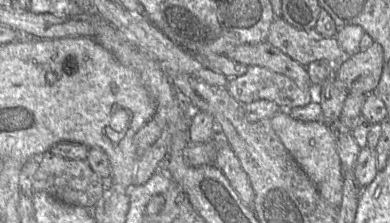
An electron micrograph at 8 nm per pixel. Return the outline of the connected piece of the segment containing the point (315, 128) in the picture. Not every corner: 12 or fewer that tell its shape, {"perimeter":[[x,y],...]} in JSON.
{"perimeter":[[281,110],[271,125],[321,197],[339,207],[342,168],[328,124]]}

